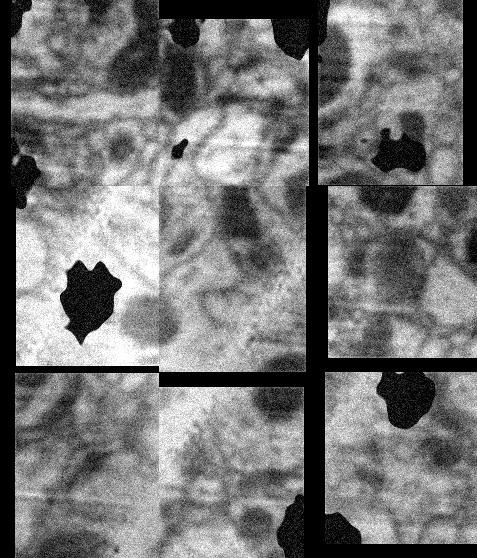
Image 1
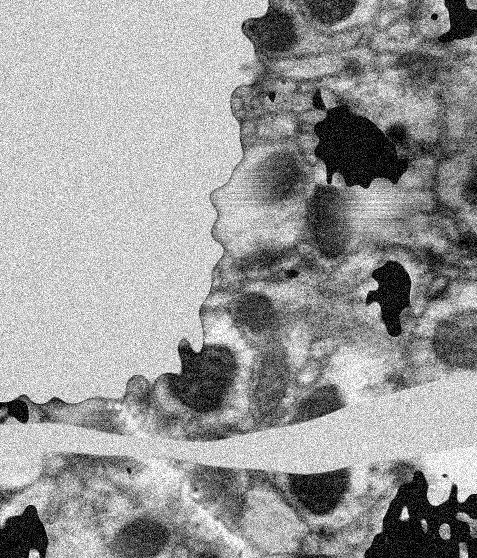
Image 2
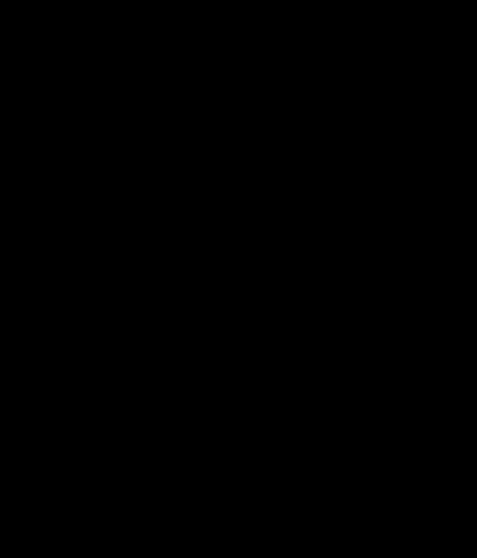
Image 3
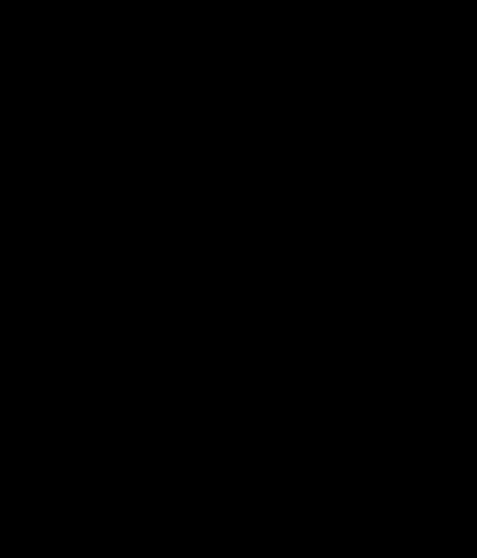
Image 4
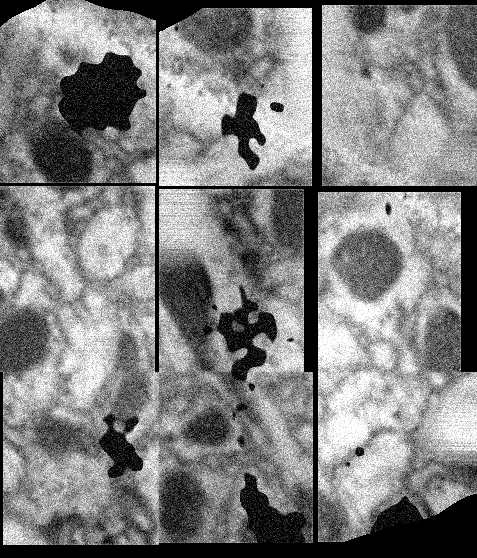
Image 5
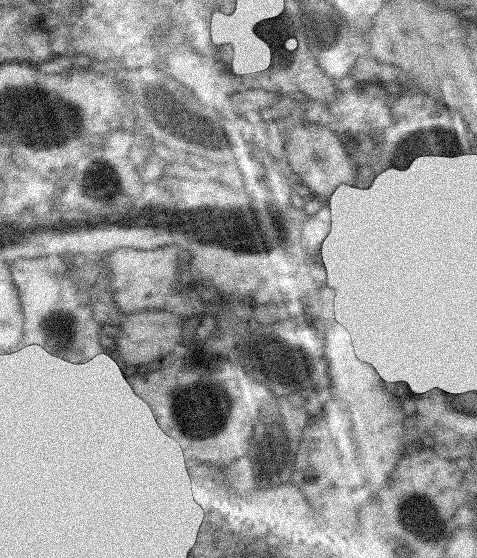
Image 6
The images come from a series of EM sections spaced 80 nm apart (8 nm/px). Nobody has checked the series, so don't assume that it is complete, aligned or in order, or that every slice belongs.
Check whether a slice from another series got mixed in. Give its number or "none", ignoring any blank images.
none

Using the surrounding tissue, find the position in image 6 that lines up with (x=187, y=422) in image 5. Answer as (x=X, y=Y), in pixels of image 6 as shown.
(x=115, y=158)

